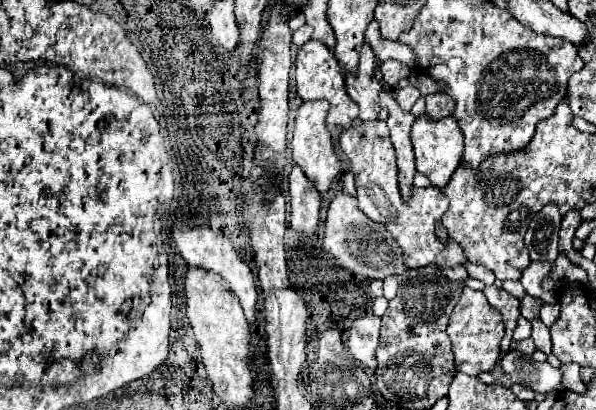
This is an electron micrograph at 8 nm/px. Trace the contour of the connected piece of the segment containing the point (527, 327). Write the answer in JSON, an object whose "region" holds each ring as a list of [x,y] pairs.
{"region":[[[520,316],[512,338],[518,342],[526,338],[529,338],[531,334],[532,334],[531,322],[524,318],[523,316]]]}

